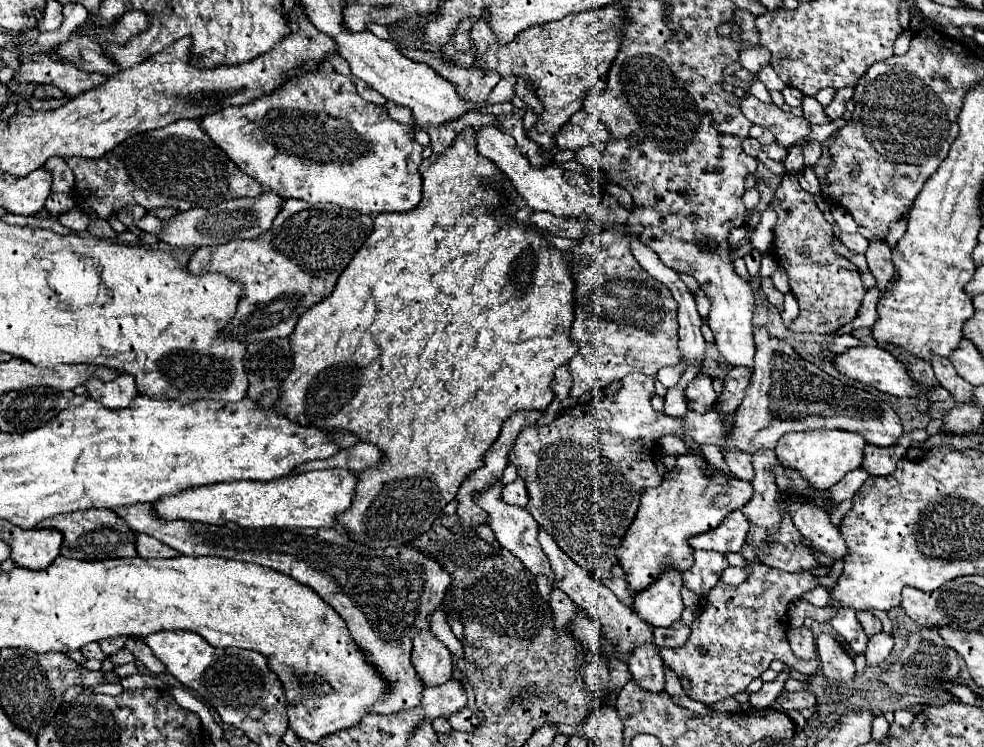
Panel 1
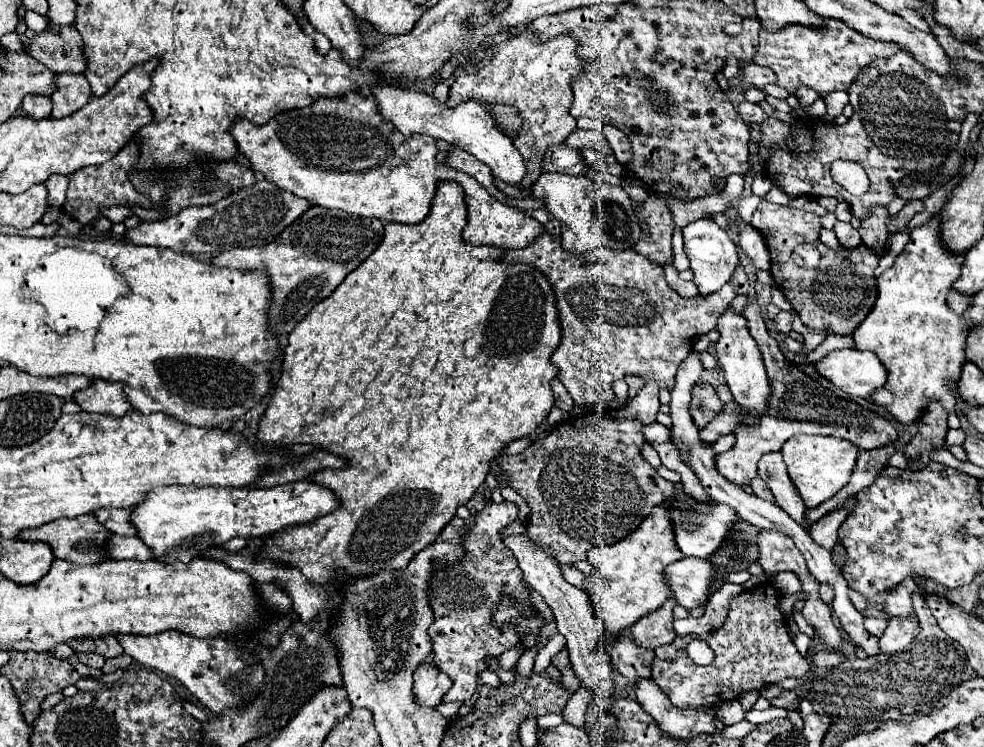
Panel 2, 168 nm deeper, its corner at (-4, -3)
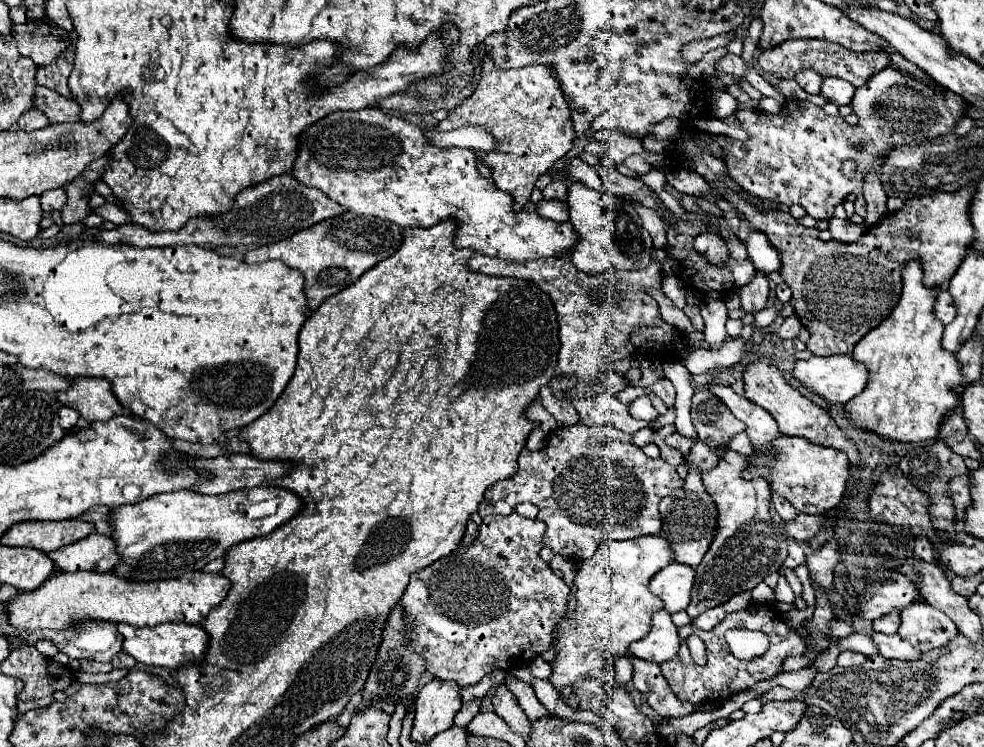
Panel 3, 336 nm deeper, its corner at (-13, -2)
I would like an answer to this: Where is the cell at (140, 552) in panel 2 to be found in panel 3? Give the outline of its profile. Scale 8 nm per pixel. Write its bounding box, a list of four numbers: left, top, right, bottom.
[49,534,119,572]

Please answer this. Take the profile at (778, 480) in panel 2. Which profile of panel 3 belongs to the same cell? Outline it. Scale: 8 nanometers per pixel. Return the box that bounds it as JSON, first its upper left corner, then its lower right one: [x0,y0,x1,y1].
[707,384,781,452]

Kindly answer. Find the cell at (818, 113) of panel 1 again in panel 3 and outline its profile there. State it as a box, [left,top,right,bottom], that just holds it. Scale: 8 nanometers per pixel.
[793,70,821,94]

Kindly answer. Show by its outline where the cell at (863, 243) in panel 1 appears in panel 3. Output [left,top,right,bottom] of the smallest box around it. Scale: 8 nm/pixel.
[829,218,865,242]

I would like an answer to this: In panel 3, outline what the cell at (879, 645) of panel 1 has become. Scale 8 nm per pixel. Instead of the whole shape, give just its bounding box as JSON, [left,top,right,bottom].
[899,602,959,652]

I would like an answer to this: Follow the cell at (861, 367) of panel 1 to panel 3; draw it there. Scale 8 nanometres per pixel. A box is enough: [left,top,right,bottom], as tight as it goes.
[791,356,867,404]

